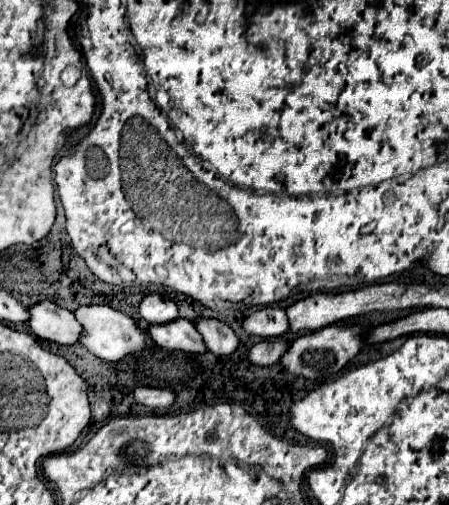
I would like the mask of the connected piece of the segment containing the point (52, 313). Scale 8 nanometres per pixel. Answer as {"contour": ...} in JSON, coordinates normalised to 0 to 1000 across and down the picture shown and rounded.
{"contour":[[[96,596],[96,600],[82,600],[78,608],[65,608],[65,620],[69,620],[69,632],[60,636],[60,648],[87,671],[122,675],[131,683],[176,679],[185,651],[158,616],[136,612],[114,596]]]}

